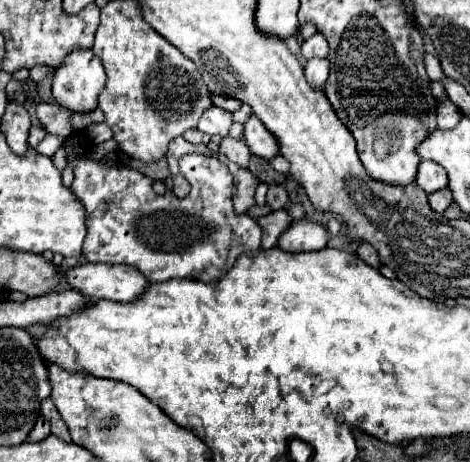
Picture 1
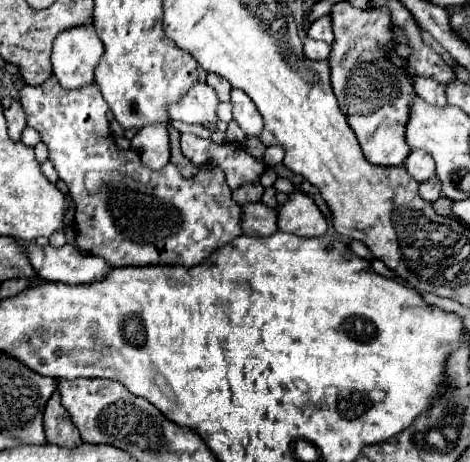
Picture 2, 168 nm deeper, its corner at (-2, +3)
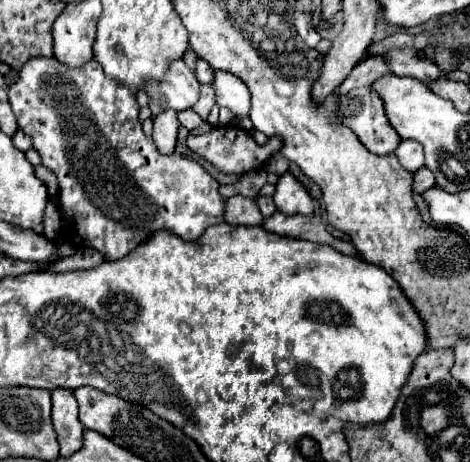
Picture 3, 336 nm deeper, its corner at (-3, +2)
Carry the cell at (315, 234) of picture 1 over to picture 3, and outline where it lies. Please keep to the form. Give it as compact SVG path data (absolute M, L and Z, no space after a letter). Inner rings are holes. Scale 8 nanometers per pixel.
M290 172L280 174L278 184L276 184L276 192L274 192L274 202L276 202L276 208L280 212L284 212L286 216L314 214L314 200L310 198L306 188Z

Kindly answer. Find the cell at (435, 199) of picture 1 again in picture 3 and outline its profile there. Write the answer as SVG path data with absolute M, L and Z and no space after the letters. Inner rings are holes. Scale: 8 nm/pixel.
M422 166L420 170L418 170L418 174L414 174L414 184L412 184L412 190L416 192L416 194L424 194L428 188L432 188L436 184L436 180L434 180L434 174L432 174L432 170L428 170L426 166Z

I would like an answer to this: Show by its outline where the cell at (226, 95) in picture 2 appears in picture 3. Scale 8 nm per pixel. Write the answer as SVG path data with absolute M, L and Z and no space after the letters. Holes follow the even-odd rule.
M202 58L196 60L196 72L194 72L194 74L196 74L196 78L198 78L200 82L212 82L212 80L214 80L214 76L212 76L214 70L212 70L212 68L208 66L208 62L204 62Z

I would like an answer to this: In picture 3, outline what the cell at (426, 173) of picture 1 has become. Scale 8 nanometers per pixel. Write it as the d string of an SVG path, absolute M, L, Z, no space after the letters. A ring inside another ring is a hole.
M400 140L400 146L396 148L394 156L398 158L398 162L400 162L408 172L416 172L420 166L424 166L424 150L422 150L420 142Z

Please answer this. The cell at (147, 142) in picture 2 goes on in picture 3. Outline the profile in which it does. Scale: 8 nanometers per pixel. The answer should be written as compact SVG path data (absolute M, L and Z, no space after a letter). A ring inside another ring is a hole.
M164 110L164 114L158 114L154 118L154 132L152 140L156 148L162 154L172 154L176 146L176 132L178 132L178 120L176 120L176 110Z

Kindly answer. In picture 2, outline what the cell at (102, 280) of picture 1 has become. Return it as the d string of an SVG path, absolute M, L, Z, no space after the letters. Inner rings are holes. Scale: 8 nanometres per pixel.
M25 243L27 255L39 277L47 281L59 281L67 285L91 285L105 281L113 271L113 265L107 265L103 257L85 255L75 245L55 247L37 247L35 243Z

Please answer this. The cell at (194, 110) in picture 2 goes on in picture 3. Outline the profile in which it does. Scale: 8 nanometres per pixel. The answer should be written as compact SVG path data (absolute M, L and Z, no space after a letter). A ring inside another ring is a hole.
M172 62L168 74L164 74L164 82L148 82L146 86L148 106L152 116L174 108L176 112L192 108L200 96L200 82L194 72L182 62Z

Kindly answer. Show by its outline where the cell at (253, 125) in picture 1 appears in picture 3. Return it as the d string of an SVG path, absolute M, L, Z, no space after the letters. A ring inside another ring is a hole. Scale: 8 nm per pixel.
M222 70L214 72L214 92L216 104L222 108L230 108L234 114L248 116L250 112L250 92L240 78L234 74L226 74Z

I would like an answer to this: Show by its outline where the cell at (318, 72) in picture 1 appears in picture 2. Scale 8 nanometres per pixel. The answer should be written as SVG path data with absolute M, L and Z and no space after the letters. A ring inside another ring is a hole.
M305 39L303 49L305 49L305 57L307 57L309 61L325 61L325 59L329 57L331 45L327 45L327 43L323 43L323 41Z

